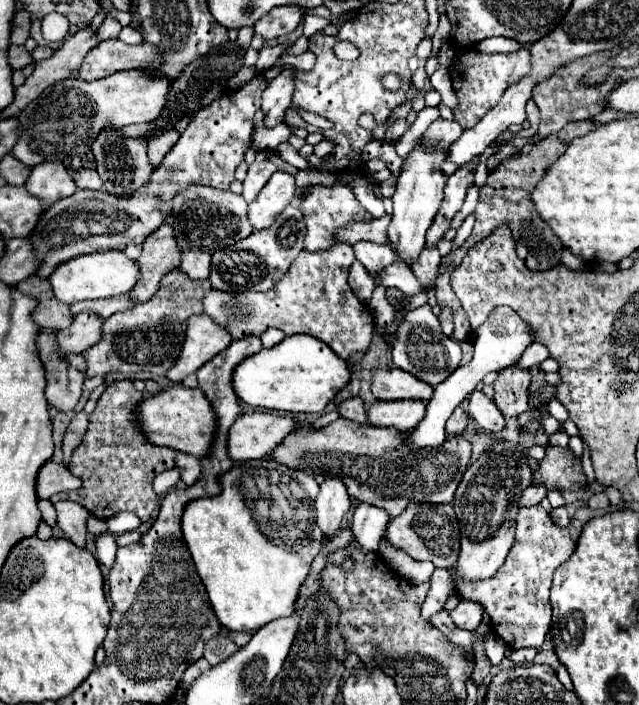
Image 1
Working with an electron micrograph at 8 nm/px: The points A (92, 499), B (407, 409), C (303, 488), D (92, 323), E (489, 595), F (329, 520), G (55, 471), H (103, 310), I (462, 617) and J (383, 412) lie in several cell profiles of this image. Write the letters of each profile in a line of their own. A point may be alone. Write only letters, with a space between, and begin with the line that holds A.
A
B J
C
D
E
F
G
H
I

